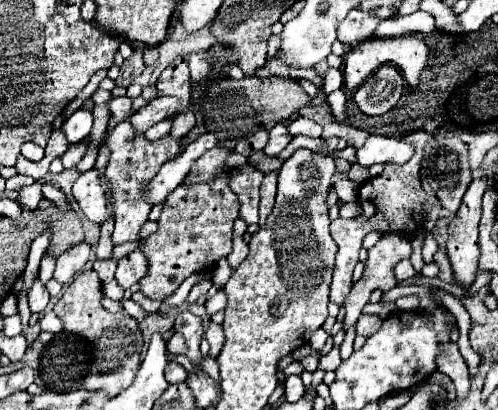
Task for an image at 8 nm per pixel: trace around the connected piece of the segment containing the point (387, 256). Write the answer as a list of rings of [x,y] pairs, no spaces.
[[[391,234],[383,236],[367,256],[365,272],[359,282],[353,284],[351,292],[347,294],[343,308],[345,308],[345,320],[343,320],[343,330],[349,330],[357,318],[361,316],[363,306],[369,302],[369,294],[379,288],[379,290],[391,290],[397,280],[393,276],[393,268],[397,262],[405,260],[411,256],[411,242],[407,236]]]

